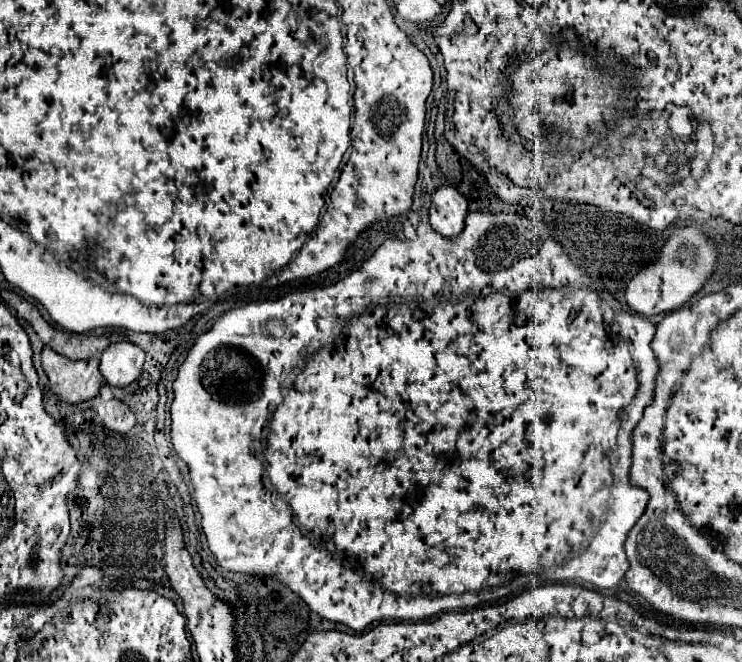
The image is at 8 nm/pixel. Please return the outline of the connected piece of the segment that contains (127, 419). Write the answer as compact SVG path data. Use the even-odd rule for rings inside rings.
M93 397L89 401L83 401L77 405L79 409L93 409L97 411L97 415L103 419L103 425L115 433L127 433L135 423L135 415L131 413L131 409L117 399L109 399L103 401L99 397Z

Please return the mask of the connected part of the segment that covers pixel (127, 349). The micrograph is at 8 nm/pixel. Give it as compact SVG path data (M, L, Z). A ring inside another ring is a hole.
M119 341L103 351L99 369L107 385L127 387L141 375L143 361L145 361L145 353L137 345L129 341Z

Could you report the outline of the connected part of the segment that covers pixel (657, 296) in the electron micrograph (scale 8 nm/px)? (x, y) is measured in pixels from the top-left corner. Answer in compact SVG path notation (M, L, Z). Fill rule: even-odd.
M673 227L669 241L665 243L661 255L653 265L637 273L625 289L625 301L629 309L637 315L657 315L679 309L691 295L695 295L709 275L713 273L717 263L715 245L703 235L697 227Z

